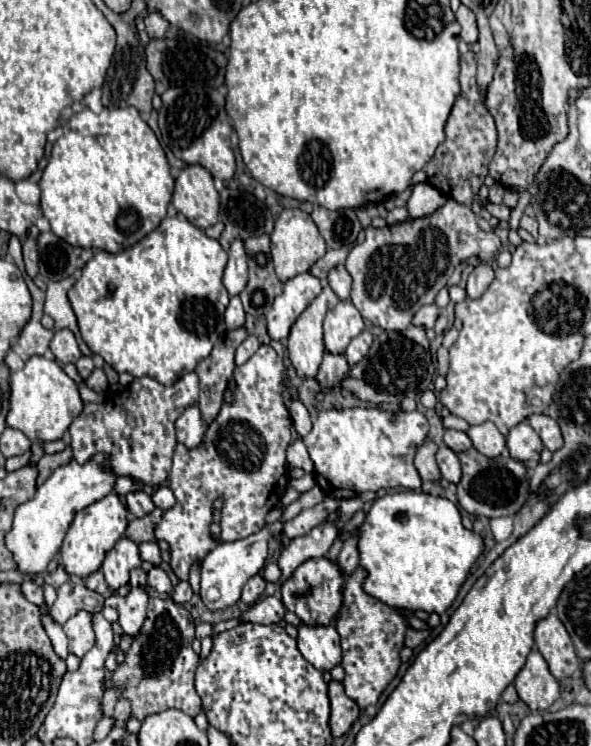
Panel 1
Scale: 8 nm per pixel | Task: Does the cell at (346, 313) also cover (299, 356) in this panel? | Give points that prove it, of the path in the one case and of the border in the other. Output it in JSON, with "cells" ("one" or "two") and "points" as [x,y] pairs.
{"cells":"two","points":[[326,352],[326,346],[324,346],[323,330],[324,318],[326,318],[328,310],[335,308],[335,305],[338,304],[339,301]]}

